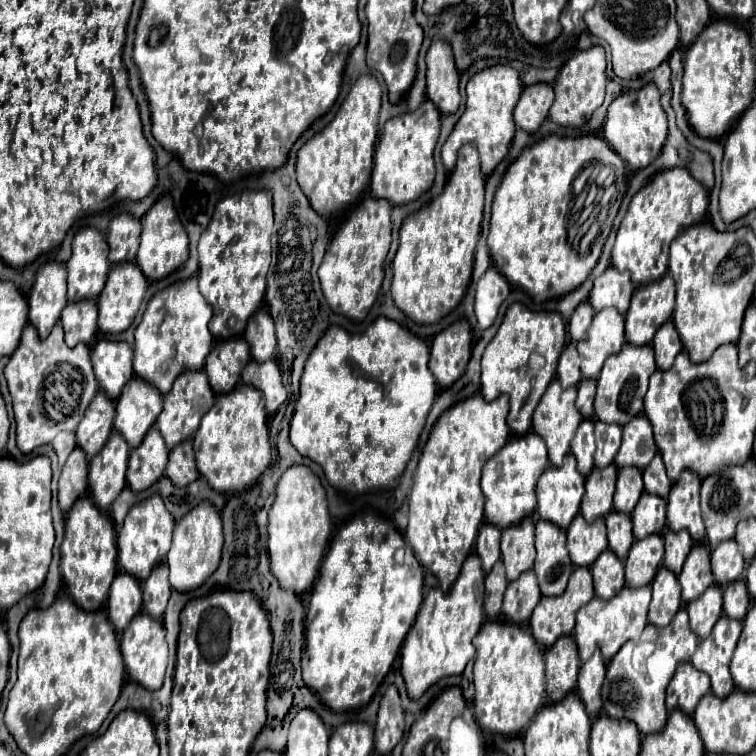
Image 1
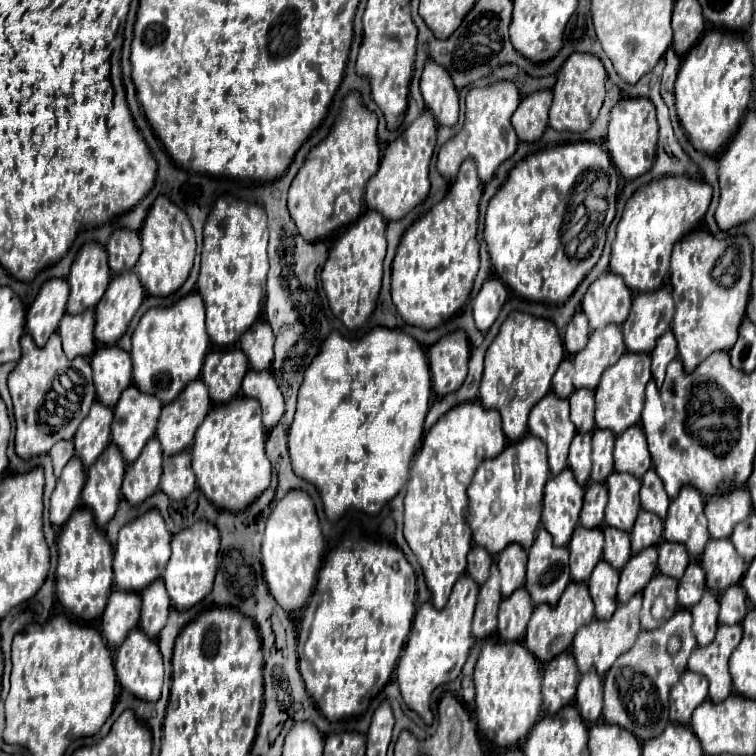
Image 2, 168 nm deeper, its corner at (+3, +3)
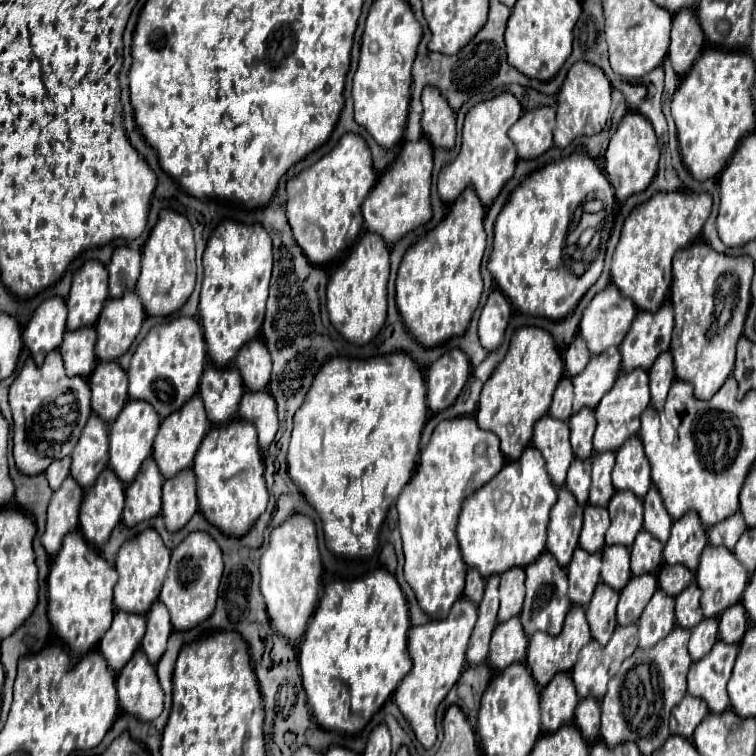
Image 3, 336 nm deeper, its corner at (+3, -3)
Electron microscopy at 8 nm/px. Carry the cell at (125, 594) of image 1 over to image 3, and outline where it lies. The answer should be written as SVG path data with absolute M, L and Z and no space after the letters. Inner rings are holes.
M124 610L114 612L112 626L100 640L100 652L106 658L108 666L116 672L136 648L140 648L140 640L146 632L146 616L140 614L124 614Z

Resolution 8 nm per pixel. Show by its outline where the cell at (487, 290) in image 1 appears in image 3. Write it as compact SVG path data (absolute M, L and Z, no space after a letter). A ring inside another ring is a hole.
M494 290L488 296L488 300L482 308L480 320L478 320L478 336L480 336L482 346L488 352L496 350L500 346L504 330L510 320L510 312L512 312L512 308L510 308L508 298L500 290Z

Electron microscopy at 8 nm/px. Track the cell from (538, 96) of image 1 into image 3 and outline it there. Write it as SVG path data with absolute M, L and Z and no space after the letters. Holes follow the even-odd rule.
M540 106L522 114L510 130L518 158L538 158L552 146L554 116L552 106Z

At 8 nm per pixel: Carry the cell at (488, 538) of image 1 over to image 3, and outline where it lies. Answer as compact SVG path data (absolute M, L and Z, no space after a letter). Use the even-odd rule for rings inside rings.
M470 568L468 574L466 574L466 588L464 588L464 596L468 600L472 600L474 604L480 602L482 594L484 594L484 586L486 586L486 580L480 576L480 572L476 568Z

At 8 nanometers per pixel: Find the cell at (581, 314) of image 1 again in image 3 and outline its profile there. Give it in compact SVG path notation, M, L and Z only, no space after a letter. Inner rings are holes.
M580 334L572 340L572 344L568 346L568 350L564 352L564 364L566 364L566 374L568 376L576 376L580 374L580 370L584 370L584 366L588 364L590 358L590 350L584 342L584 338L580 338Z

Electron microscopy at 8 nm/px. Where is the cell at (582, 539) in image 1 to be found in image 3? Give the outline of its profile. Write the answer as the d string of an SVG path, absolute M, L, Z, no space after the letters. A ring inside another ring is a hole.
M576 548L568 570L568 598L572 604L588 606L592 592L596 584L600 582L600 566L602 566L602 556L600 552L588 552L584 548Z

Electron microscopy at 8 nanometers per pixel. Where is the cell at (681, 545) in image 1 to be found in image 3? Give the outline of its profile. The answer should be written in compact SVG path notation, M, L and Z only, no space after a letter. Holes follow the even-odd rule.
M662 564L660 572L658 572L658 586L660 590L664 590L668 596L676 596L680 594L690 582L694 580L694 572L690 572L686 566L682 564Z

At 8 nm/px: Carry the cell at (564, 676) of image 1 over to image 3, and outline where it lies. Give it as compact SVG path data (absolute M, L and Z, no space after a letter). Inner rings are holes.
M558 672L542 690L542 726L552 732L564 722L572 722L578 694L568 672Z

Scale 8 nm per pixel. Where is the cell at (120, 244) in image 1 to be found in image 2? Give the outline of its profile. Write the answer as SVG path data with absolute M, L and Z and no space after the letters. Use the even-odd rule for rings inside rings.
M116 230L112 234L106 250L108 250L112 274L116 276L120 272L128 272L136 266L136 260L142 252L140 236L138 236L138 232L132 232L132 230Z

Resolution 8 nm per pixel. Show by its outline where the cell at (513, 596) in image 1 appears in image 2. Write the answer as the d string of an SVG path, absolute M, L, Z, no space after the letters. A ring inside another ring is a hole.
M520 588L510 598L502 600L500 616L498 616L498 636L500 640L522 640L526 632L526 624L532 616L532 602L528 600L528 592Z

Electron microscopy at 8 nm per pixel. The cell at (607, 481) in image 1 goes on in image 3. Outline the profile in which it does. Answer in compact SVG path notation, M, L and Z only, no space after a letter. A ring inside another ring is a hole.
M584 506L584 524L580 532L580 548L588 552L600 552L604 548L604 534L610 526L608 510L604 506Z

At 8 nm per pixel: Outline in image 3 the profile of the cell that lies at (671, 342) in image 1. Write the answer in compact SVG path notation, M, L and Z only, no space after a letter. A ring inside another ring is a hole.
M670 350L660 354L660 358L656 358L656 362L648 370L648 374L650 374L650 396L652 396L650 406L654 406L656 410L662 410L668 388L674 380L674 364L672 364Z

